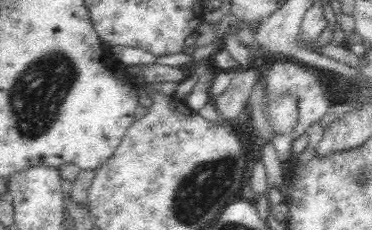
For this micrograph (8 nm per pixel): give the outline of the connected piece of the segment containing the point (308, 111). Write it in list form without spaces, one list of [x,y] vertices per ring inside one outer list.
[[[278,61],[267,71],[264,81],[266,82],[266,96],[268,98],[280,98],[283,94],[294,94],[298,98],[298,125],[290,133],[275,135],[272,143],[277,151],[280,163],[288,161],[291,157],[290,150],[292,142],[302,136],[306,130],[314,126],[319,120],[328,114],[332,103],[322,89],[320,76],[317,70],[297,63],[296,61]]]

